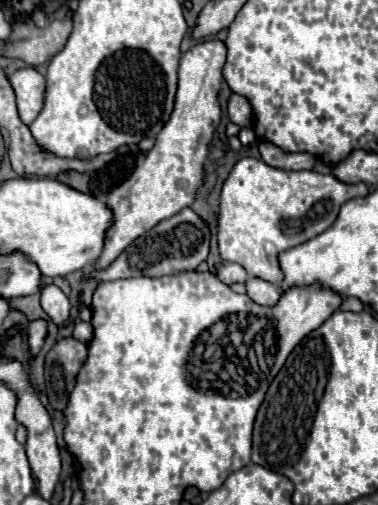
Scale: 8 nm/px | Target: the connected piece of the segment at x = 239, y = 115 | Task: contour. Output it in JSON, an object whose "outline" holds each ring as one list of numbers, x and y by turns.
{"outline":[[232,95,230,101,228,101,228,115,230,115,230,121,240,125,240,127,252,127,252,105,248,103,246,97,242,95]]}

